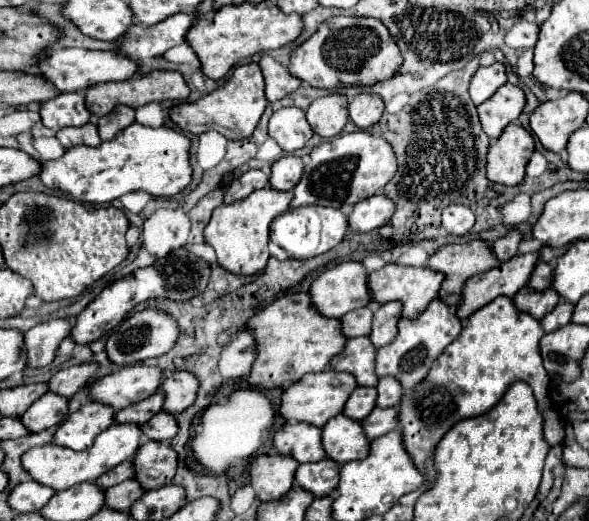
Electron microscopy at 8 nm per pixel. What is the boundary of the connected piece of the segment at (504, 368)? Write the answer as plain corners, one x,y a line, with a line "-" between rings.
499,297
465,319
461,335
437,357
427,377
399,401
403,445
407,453
411,453
411,461
423,473
423,477
427,477
425,463
433,455
433,447
441,441
441,437
455,423
483,415
495,407
507,387
515,381
525,381
531,385
544,417
544,437
548,444
555,446
563,443
564,420
551,407
547,397
549,375
539,353
539,339
543,335
545,331
541,329
539,321
529,313
515,309
509,297

